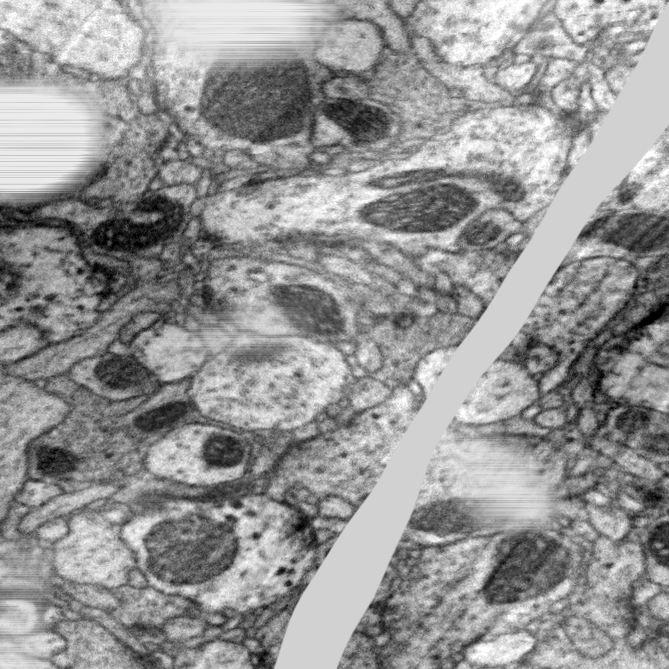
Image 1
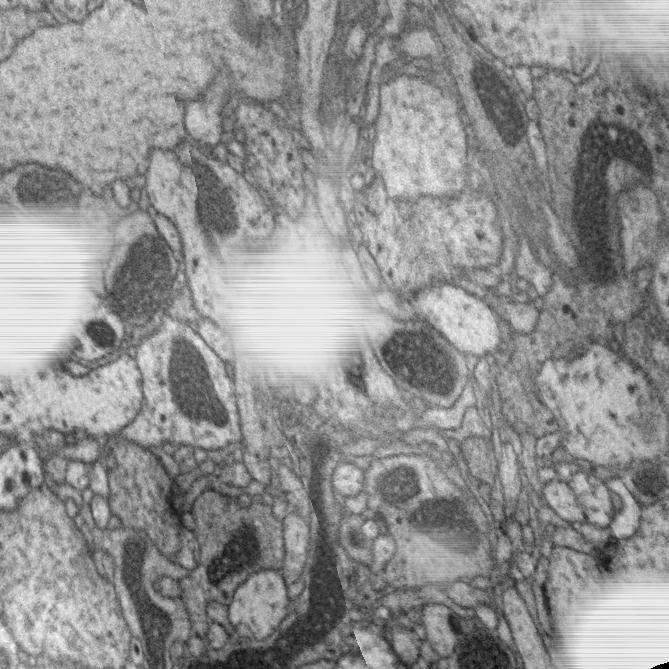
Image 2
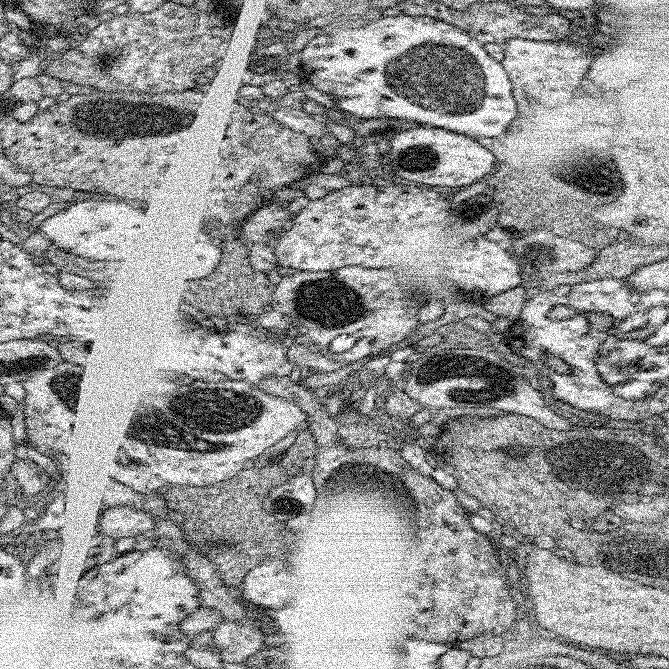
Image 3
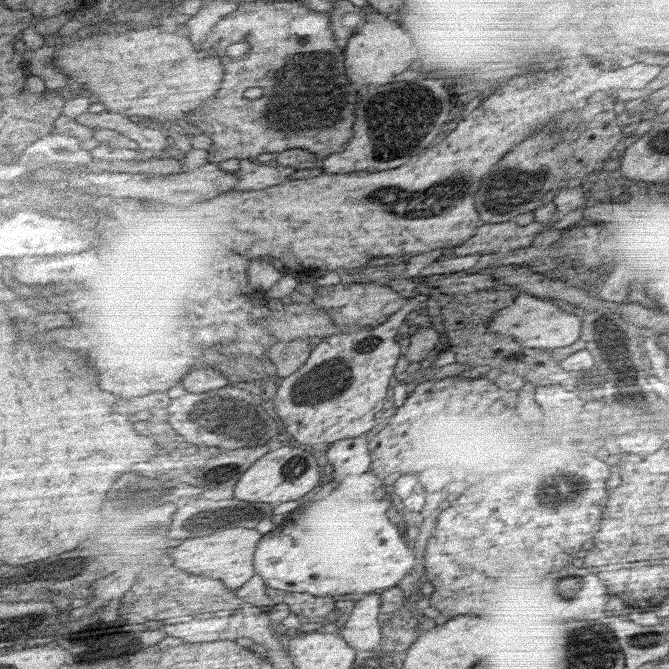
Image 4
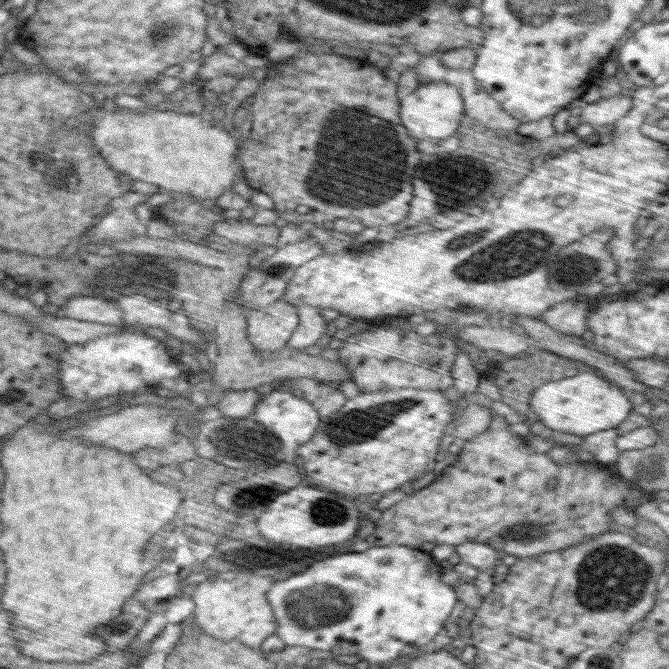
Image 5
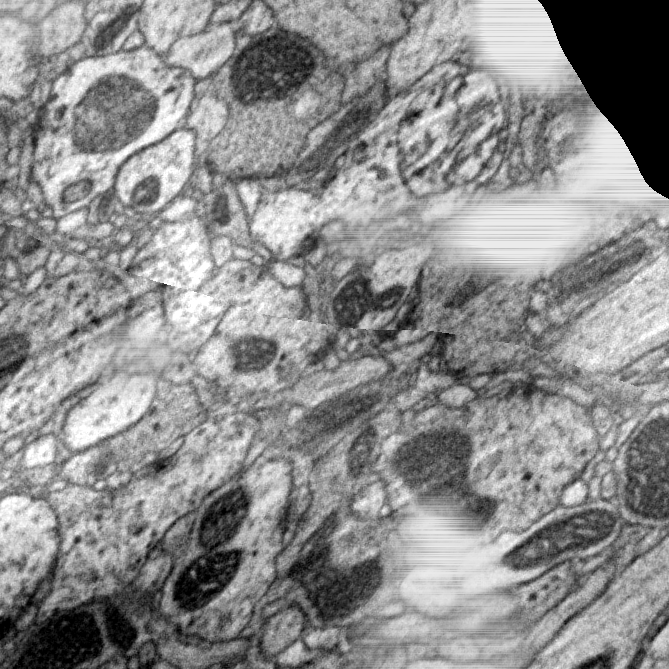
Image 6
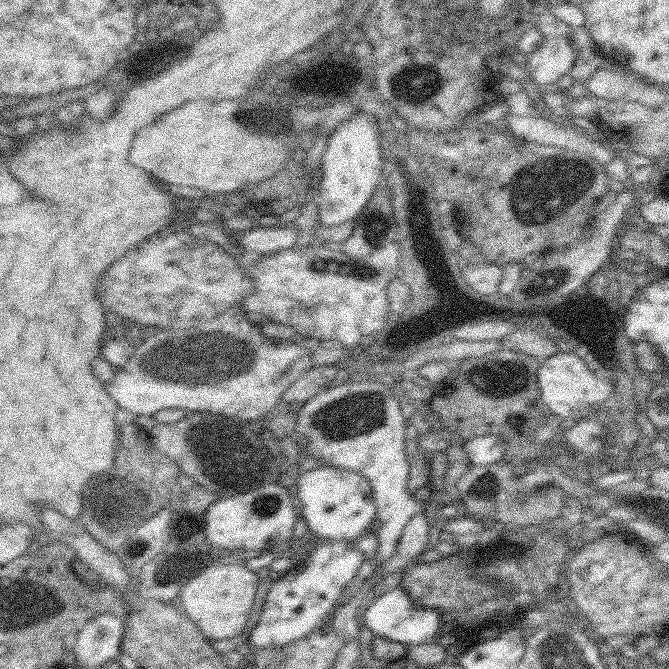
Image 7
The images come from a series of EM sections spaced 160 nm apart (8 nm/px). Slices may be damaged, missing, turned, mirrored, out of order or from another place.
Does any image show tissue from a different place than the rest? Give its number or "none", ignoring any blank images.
none

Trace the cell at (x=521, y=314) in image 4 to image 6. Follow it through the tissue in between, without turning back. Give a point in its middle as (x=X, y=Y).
(x=121, y=401)

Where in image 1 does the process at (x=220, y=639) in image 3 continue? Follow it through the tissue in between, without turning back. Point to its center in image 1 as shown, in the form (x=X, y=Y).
(x=365, y=1)

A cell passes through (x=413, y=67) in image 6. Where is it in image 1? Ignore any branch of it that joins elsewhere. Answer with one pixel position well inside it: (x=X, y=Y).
(x=10, y=346)

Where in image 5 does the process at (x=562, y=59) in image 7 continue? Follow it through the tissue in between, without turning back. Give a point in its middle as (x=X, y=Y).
(x=602, y=113)

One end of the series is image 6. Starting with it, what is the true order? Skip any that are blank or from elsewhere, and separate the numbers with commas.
6, 3, 1, 5, 4, 2, 7

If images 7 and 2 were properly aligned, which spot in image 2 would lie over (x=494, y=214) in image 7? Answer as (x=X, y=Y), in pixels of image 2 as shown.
(x=426, y=474)

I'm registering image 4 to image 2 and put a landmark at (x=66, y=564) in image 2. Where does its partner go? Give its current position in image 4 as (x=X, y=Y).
(x=488, y=512)

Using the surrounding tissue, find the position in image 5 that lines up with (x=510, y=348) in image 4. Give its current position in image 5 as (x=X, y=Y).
(x=570, y=423)

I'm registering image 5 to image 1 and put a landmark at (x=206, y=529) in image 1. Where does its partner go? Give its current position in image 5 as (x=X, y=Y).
(x=331, y=585)

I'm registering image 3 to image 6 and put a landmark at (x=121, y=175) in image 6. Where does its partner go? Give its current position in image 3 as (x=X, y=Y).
(x=405, y=127)

